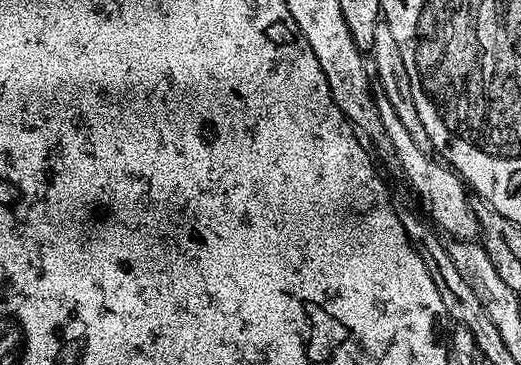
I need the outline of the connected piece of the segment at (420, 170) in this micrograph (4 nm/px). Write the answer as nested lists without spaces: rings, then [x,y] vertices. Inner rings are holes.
[[[380,91],[374,92],[373,102],[379,111],[379,119],[383,123],[385,141],[387,145],[393,148],[393,153],[397,156],[397,165],[401,168],[402,175],[409,180],[409,185],[417,192],[417,197],[421,200],[422,207],[429,212],[430,218],[428,217],[428,220],[432,222],[442,234],[450,233],[450,238],[476,238],[479,233],[477,218],[471,212],[471,205],[469,209],[468,203],[465,202],[464,195],[461,194],[463,185],[457,174],[442,164],[440,160],[430,156],[426,150],[421,149],[419,145],[415,143],[415,139],[411,139],[411,135],[407,132],[407,127],[403,127],[403,122],[399,119],[399,115],[395,115],[395,107],[391,107],[391,101],[387,99],[385,93]]]

